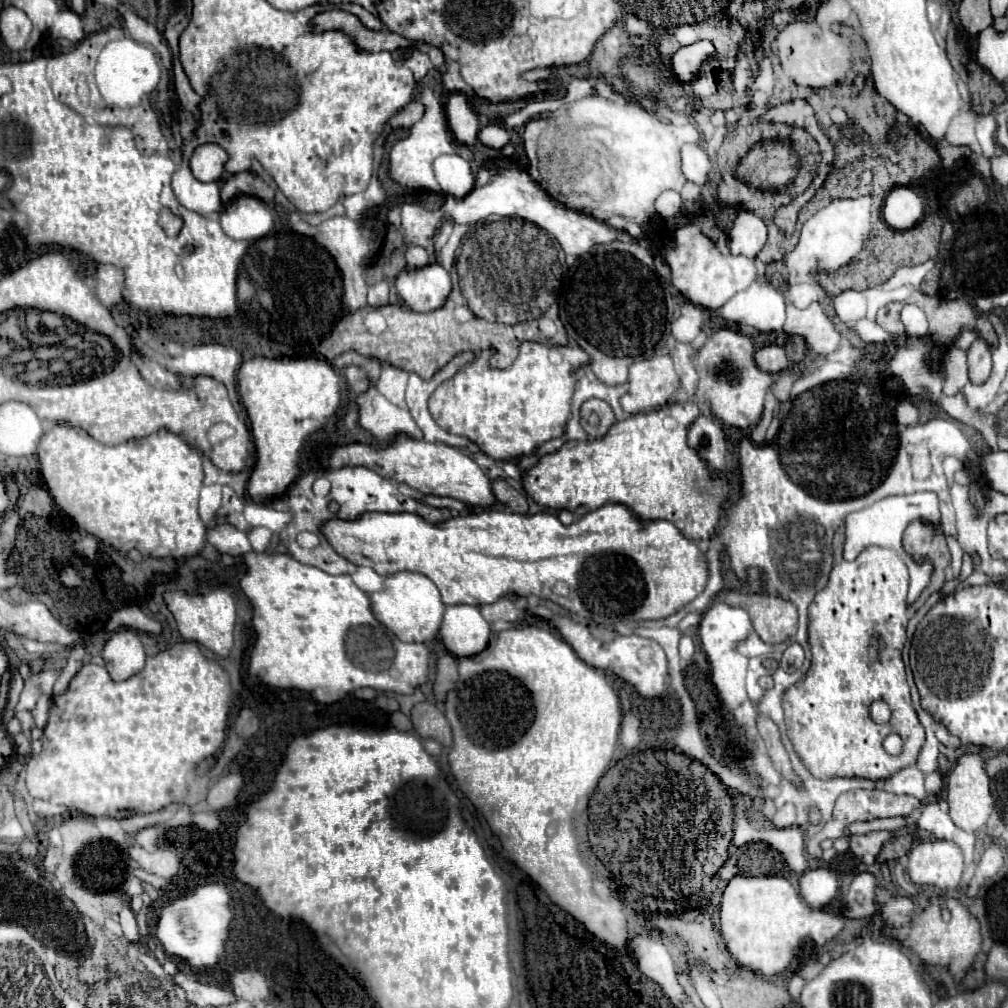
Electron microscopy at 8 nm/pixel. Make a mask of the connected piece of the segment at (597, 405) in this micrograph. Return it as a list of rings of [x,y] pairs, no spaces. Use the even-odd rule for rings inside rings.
[[[593,398],[581,406],[581,426],[591,438],[605,436],[613,422],[615,414],[607,402]]]

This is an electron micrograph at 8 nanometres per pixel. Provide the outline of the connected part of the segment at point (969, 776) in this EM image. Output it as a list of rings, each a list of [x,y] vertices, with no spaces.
[[[963,754],[957,760],[957,766],[949,774],[949,782],[947,782],[949,816],[951,816],[953,824],[965,832],[979,832],[995,808],[993,796],[989,792],[989,778],[985,774],[983,764],[985,764],[985,760],[981,754]]]

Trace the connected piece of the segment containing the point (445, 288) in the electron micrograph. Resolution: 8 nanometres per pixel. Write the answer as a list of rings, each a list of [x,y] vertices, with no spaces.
[[[427,264],[415,270],[403,270],[397,276],[397,290],[413,312],[431,312],[443,306],[451,294],[451,276],[439,264]]]

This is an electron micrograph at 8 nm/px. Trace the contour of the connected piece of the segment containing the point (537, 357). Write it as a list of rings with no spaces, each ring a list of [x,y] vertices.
[[[523,342],[521,348],[519,348],[519,356],[515,358],[515,362],[513,362],[511,366],[503,368],[503,370],[499,370],[499,368],[489,368],[489,366],[487,366],[489,358],[491,358],[489,352],[477,354],[477,358],[475,358],[469,366],[465,366],[463,372],[459,372],[451,382],[445,382],[443,386],[439,386],[439,390],[435,390],[435,394],[429,398],[429,410],[431,410],[433,418],[435,418],[435,422],[437,422],[439,426],[443,426],[443,430],[447,430],[447,432],[451,432],[451,434],[457,434],[457,436],[469,438],[469,440],[475,442],[489,458],[493,458],[493,460],[519,460],[519,458],[523,458],[523,456],[533,454],[533,452],[537,450],[537,446],[541,446],[543,442],[547,442],[547,440],[551,440],[551,438],[559,438],[559,436],[563,434],[565,424],[567,424],[569,418],[571,418],[571,402],[573,402],[573,390],[575,390],[575,382],[577,382],[575,366],[587,366],[587,364],[589,364],[589,354],[587,354],[583,348],[579,348],[577,344],[567,346],[543,346],[543,344],[535,344],[535,342]]]

